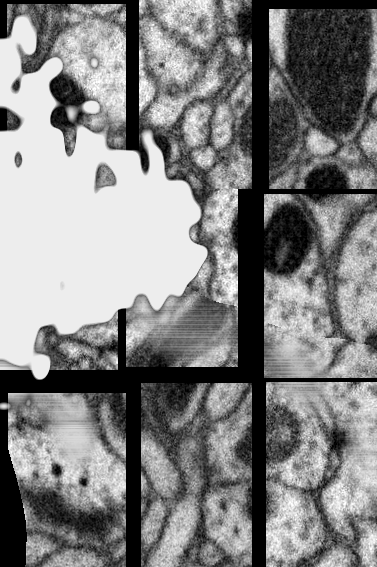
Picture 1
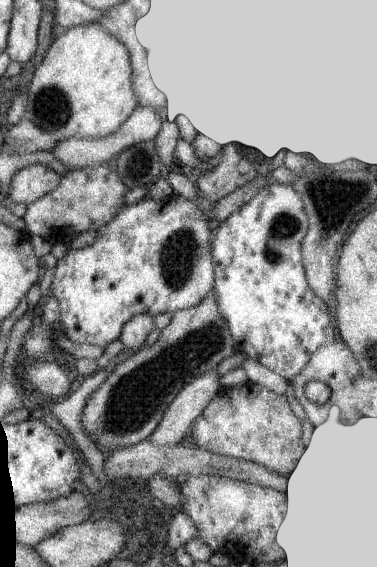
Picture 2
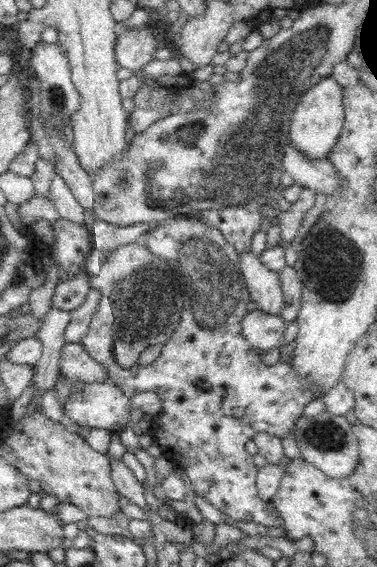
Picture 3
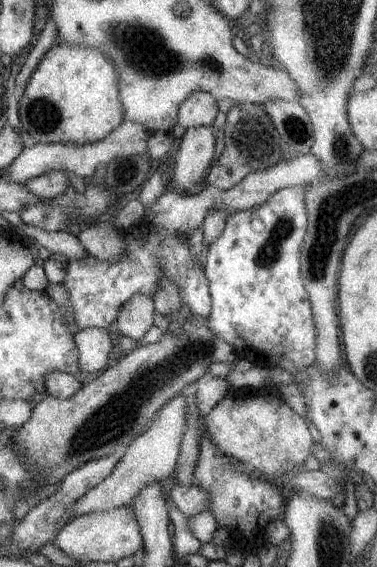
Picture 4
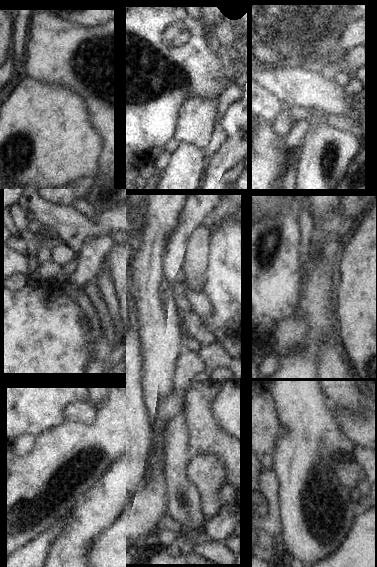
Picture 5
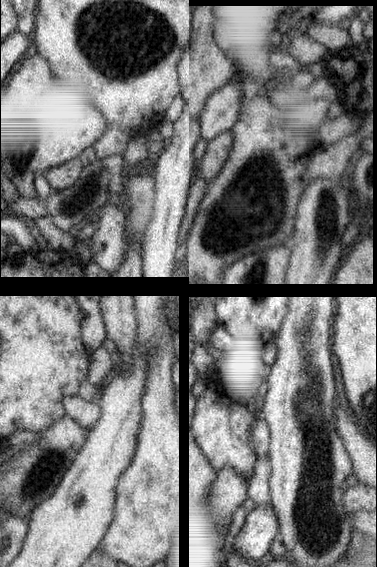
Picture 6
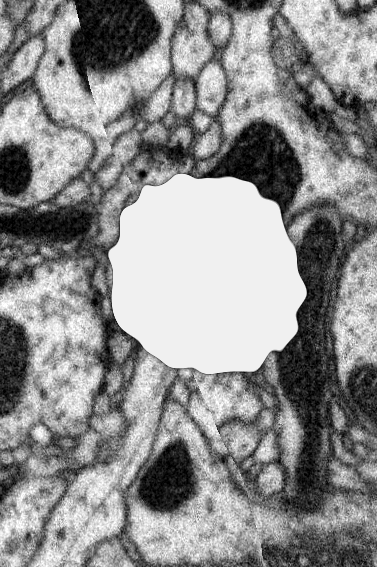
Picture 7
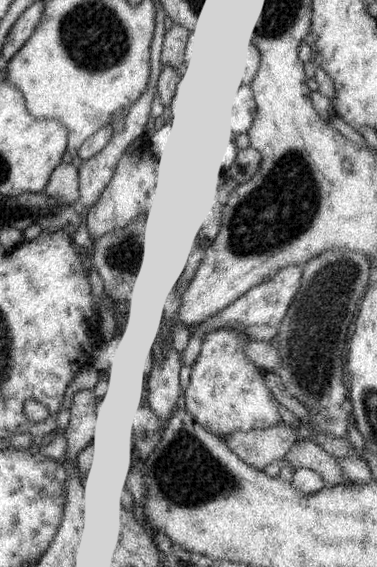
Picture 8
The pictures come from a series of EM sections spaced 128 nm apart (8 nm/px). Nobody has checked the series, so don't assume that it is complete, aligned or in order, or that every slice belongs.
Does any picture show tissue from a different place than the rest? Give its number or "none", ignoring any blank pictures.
3

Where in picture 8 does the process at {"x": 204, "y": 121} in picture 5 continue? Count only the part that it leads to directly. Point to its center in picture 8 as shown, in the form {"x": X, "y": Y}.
{"x": 173, "y": 45}

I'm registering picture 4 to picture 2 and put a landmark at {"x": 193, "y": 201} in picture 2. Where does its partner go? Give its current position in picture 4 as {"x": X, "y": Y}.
{"x": 193, "y": 201}

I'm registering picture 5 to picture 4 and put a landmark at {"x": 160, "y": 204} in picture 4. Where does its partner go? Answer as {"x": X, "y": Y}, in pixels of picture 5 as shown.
{"x": 146, "y": 224}

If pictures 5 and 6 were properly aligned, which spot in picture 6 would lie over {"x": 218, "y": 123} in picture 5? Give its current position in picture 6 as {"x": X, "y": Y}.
{"x": 220, "y": 107}

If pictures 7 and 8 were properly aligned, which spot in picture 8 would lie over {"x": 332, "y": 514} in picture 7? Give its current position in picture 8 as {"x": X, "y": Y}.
{"x": 356, "y": 533}

